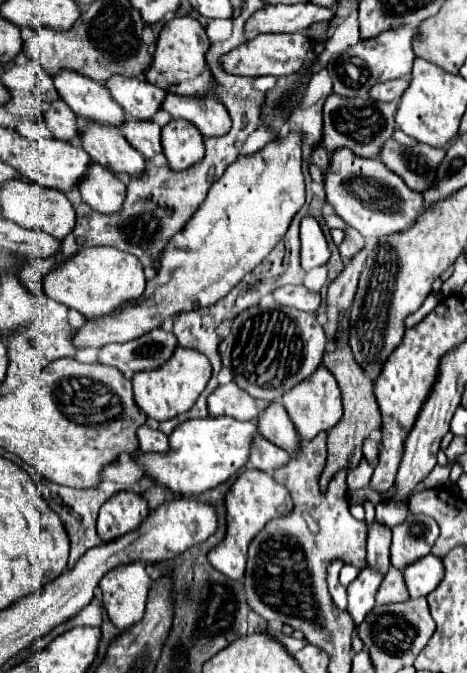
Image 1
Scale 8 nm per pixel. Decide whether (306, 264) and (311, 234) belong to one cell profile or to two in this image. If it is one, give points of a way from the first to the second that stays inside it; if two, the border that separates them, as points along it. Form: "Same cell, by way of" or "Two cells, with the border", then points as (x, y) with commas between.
Same cell, by way of (305, 261)

